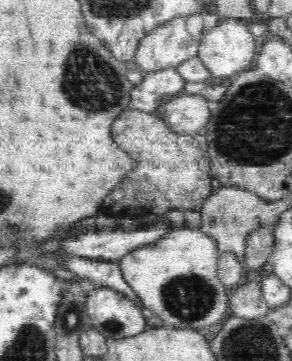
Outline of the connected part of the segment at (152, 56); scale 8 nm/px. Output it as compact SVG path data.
M178 17L153 28L137 46L134 67L150 73L195 57L202 39L187 33L187 20L193 18Z

